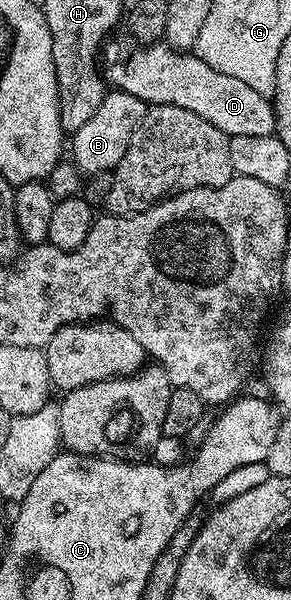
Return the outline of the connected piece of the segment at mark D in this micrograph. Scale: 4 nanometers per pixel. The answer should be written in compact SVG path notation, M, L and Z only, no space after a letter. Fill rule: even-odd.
M165 42L137 47L104 68L107 85L140 98L148 106L175 104L180 106L180 110L192 110L192 114L208 118L216 130L228 137L275 135L273 103L252 90L252 86L240 82L240 78L220 74L220 70L212 70L212 66L208 66L208 62L201 60L193 51L172 48Z

